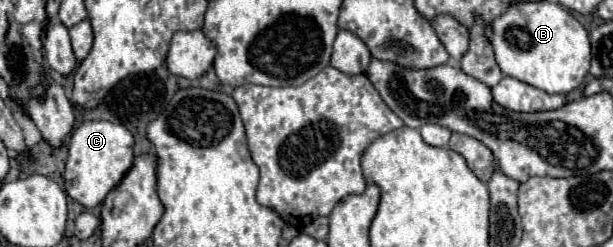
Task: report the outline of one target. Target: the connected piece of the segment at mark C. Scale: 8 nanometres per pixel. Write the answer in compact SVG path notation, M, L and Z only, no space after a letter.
M83 121L73 129L65 165L65 189L83 207L97 207L133 165L133 135L111 121Z

